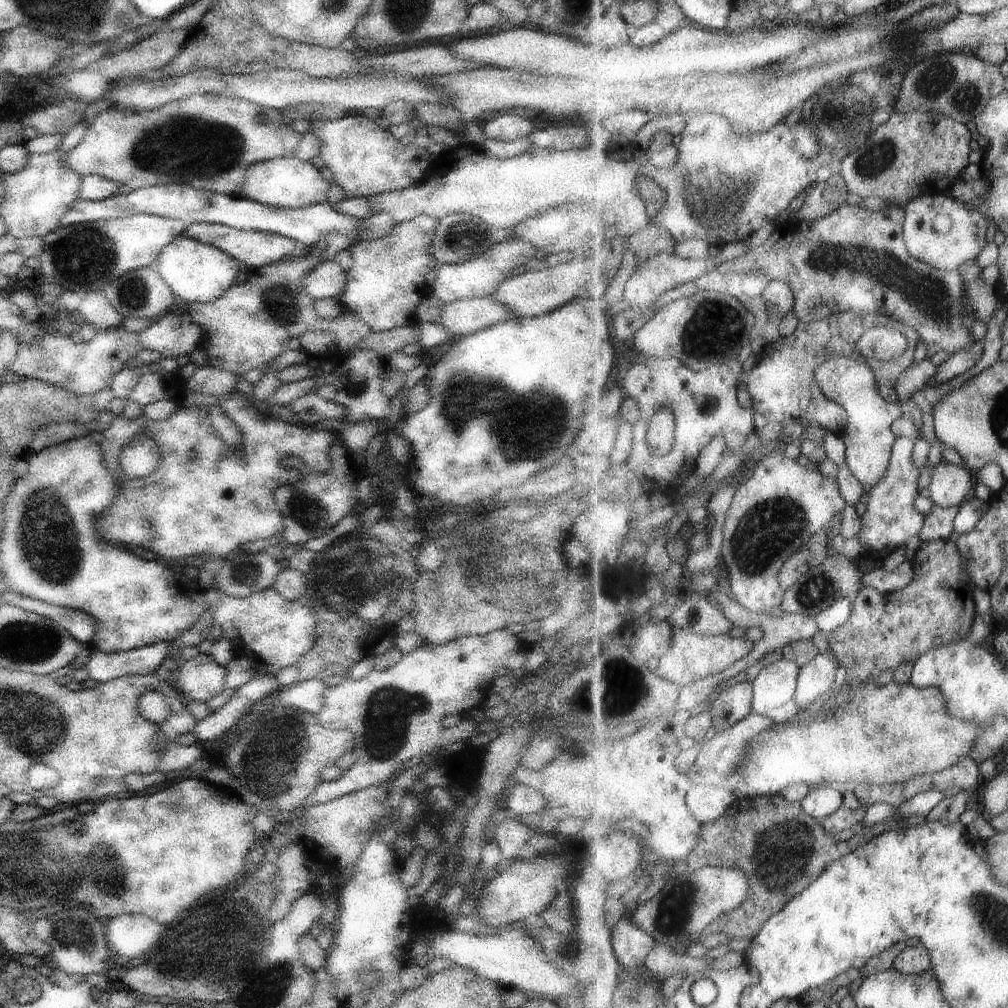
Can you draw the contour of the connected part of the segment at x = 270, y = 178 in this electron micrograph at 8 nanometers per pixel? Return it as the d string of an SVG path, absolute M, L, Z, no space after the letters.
M276 157L252 164L244 174L240 197L276 208L301 209L310 205L326 204L331 184L322 177L312 162L293 157Z

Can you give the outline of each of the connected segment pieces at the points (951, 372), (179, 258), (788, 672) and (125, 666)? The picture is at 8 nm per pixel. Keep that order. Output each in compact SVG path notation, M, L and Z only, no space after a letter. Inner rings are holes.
M982 339L976 342L974 346L954 353L949 360L942 363L940 365L940 372L938 372L936 380L934 380L934 386L944 384L944 382L950 382L956 376L962 376L968 370L972 370L982 360L982 356L984 356L984 344L984 339Z
M185 234L165 246L153 265L168 288L184 302L214 302L236 283L242 265L226 252Z
M785 656L763 668L754 681L754 712L770 716L772 710L790 702L796 696L802 669Z
M169 642L146 645L129 651L105 653L94 651L86 664L89 678L97 683L128 675L151 675L171 652Z

